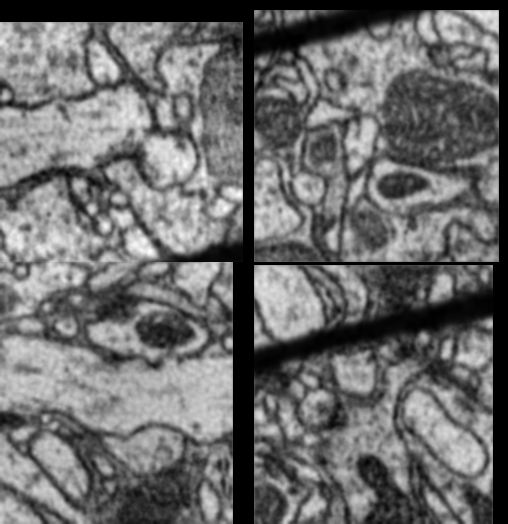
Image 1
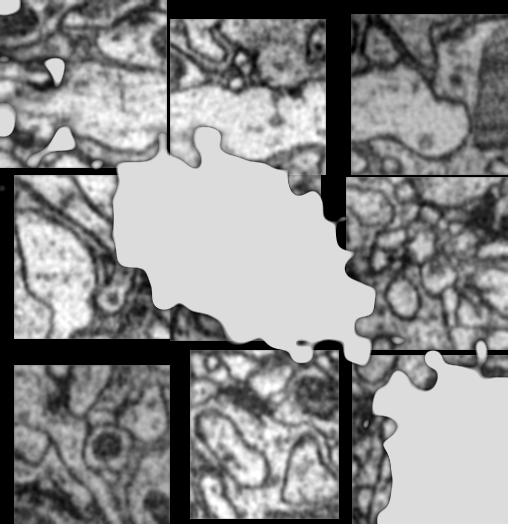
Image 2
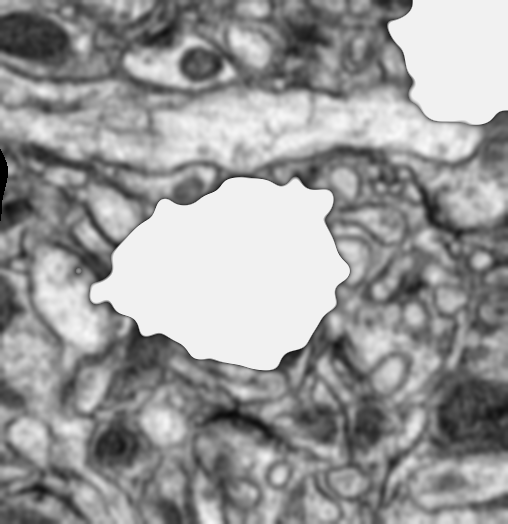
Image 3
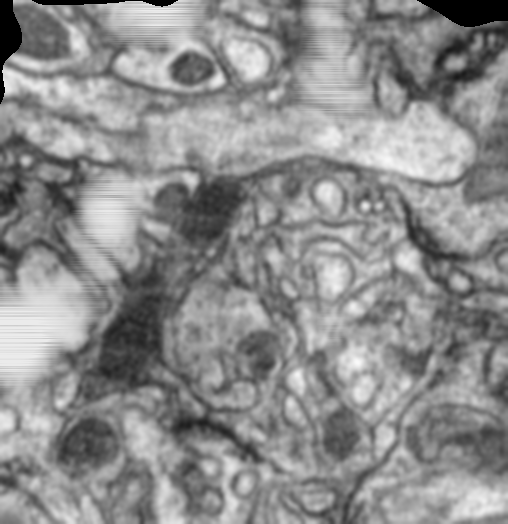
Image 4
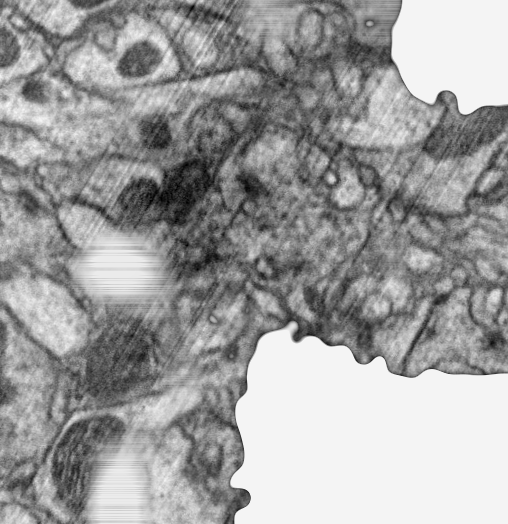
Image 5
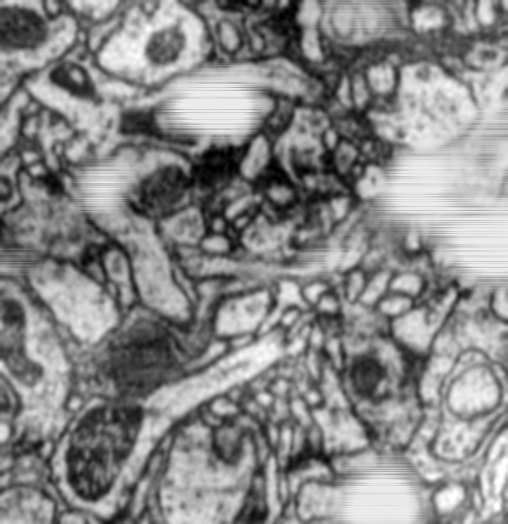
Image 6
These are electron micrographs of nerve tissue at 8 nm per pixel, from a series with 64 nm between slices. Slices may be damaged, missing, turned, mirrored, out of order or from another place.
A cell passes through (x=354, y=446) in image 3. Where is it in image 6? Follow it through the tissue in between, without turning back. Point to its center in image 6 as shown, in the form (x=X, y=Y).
(x=373, y=370)

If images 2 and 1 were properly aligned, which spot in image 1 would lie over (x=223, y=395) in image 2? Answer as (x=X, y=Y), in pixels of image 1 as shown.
(x=434, y=375)

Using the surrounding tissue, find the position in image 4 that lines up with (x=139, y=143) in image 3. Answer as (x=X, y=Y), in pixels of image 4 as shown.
(x=127, y=144)

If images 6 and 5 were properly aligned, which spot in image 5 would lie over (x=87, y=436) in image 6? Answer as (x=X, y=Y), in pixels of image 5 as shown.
(x=69, y=452)

